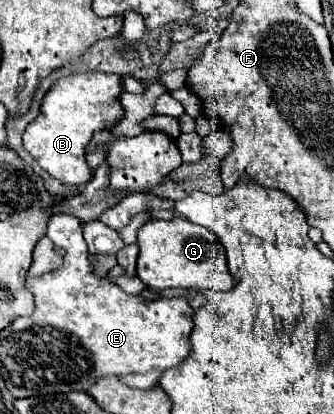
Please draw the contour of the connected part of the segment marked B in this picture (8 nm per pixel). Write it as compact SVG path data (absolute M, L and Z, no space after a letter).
M71 71L55 81L41 103L41 111L23 133L23 147L33 159L55 179L65 185L81 187L91 179L91 171L85 163L85 145L99 129L115 125L123 117L119 103L121 79L103 71Z

